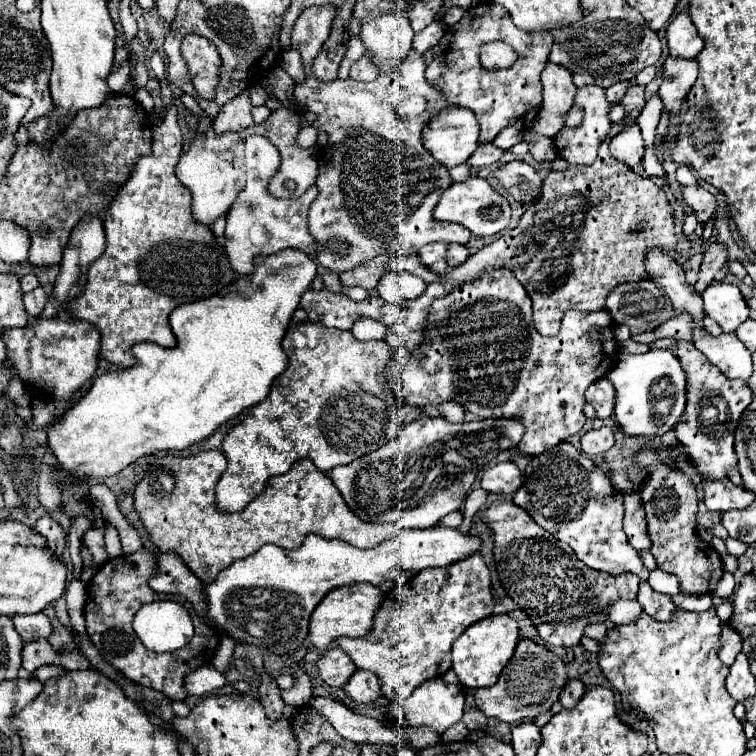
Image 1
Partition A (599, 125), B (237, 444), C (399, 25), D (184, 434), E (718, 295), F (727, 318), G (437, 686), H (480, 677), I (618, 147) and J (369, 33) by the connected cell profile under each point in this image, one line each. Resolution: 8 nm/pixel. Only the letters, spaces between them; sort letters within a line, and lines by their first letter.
A
B
C J
D
E F
G
H
I

